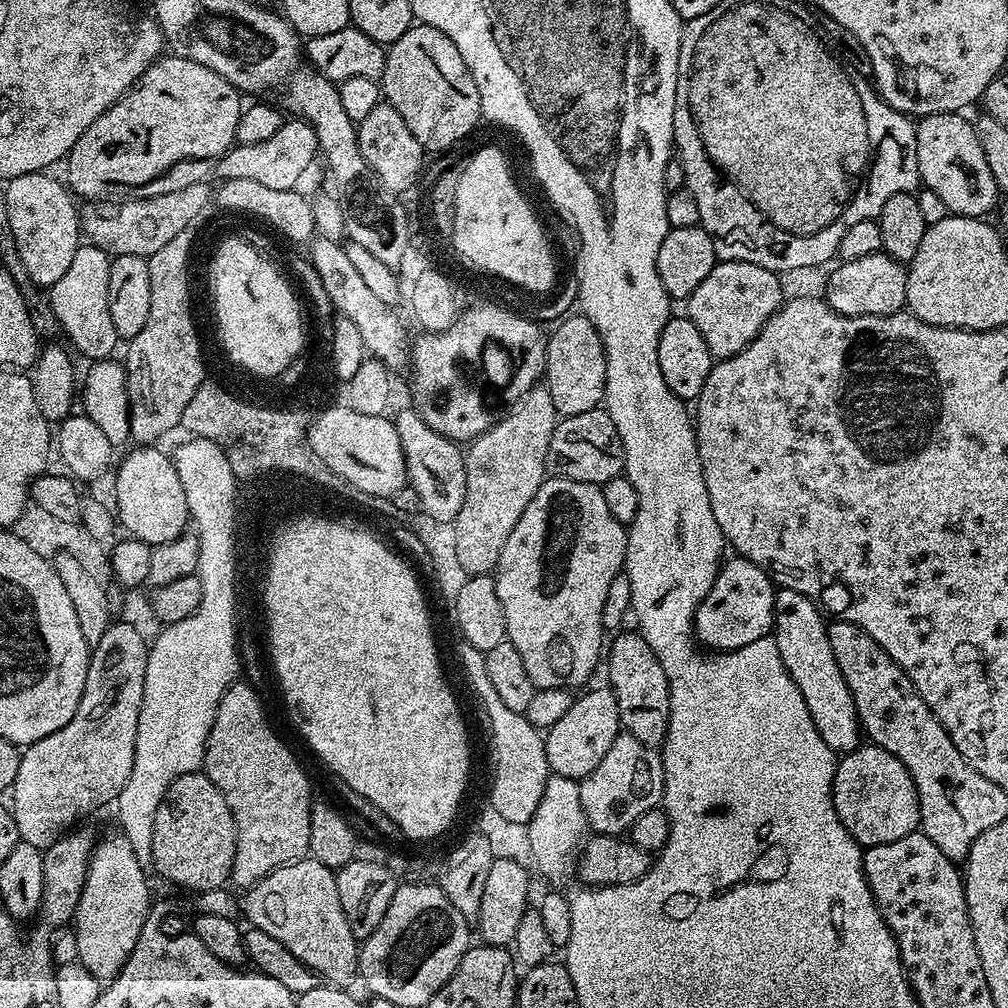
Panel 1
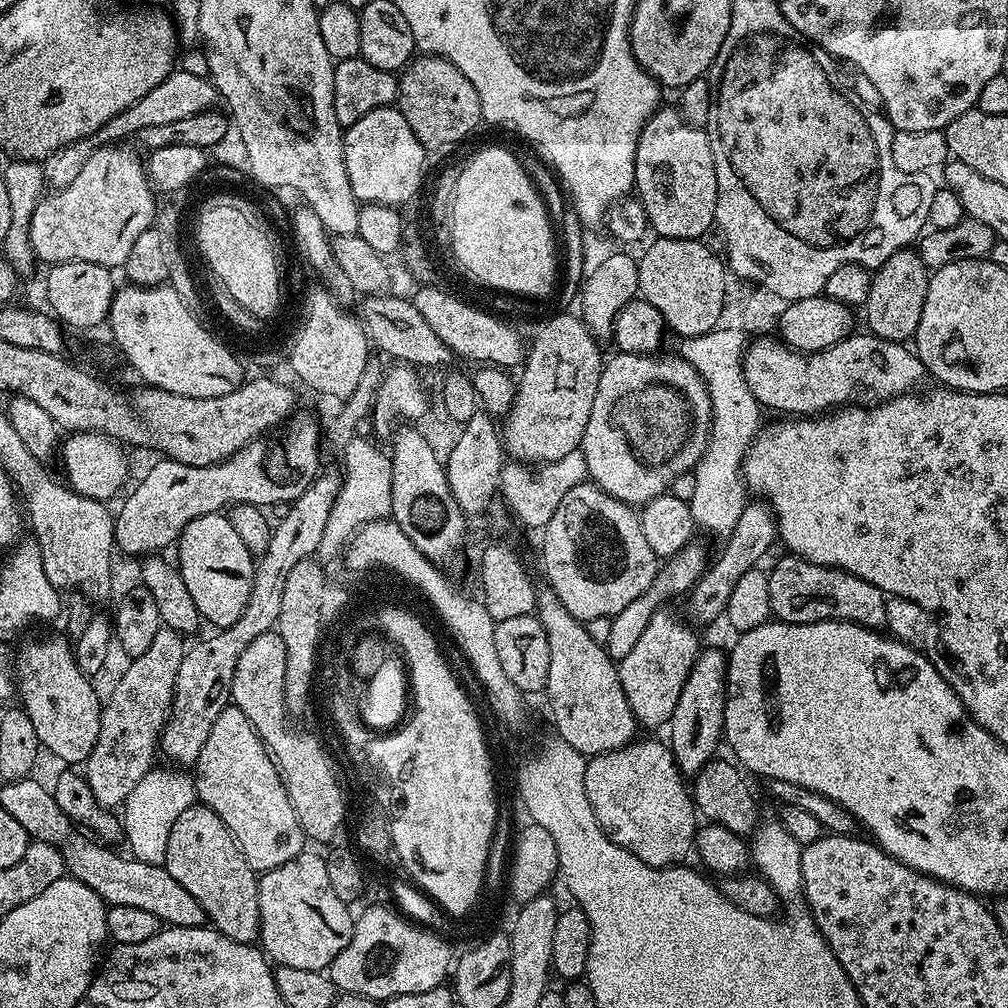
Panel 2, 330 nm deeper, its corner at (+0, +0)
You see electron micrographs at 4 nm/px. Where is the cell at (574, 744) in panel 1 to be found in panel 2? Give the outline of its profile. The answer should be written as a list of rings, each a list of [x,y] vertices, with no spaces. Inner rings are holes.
[[[659,610],[653,614],[630,654],[618,662],[628,709],[641,729],[663,729],[671,720],[678,706],[678,694],[682,694],[682,686],[686,686],[696,656],[702,651],[702,643],[696,637],[697,629],[691,623],[683,624],[674,613],[666,611]]]

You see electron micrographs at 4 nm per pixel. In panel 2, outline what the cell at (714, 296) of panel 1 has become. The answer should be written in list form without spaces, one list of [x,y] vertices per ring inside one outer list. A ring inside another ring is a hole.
[[[772,334],[757,335],[744,350],[744,374],[746,383],[754,398],[765,409],[773,408],[776,414],[795,414],[800,418],[812,418],[817,414],[827,413],[841,406],[871,406],[903,396],[917,386],[920,379],[925,379],[924,363],[911,347],[903,343],[893,343],[873,334],[856,336],[850,334],[834,346],[817,352],[798,352],[788,347],[783,340]]]

